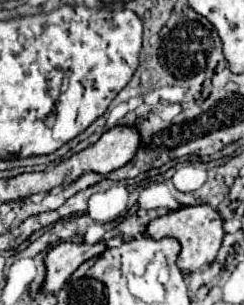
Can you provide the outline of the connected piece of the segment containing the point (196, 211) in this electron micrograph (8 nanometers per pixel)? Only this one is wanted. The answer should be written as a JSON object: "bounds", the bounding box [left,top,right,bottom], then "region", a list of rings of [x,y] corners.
{"bounds":[147,205,223,271],"region":[[[197,205],[197,207],[181,207],[177,211],[171,211],[163,217],[153,219],[147,225],[147,233],[153,239],[163,239],[163,237],[175,237],[181,243],[181,253],[177,259],[177,265],[181,271],[197,271],[209,263],[215,261],[217,251],[223,241],[223,219],[211,205]]]}

